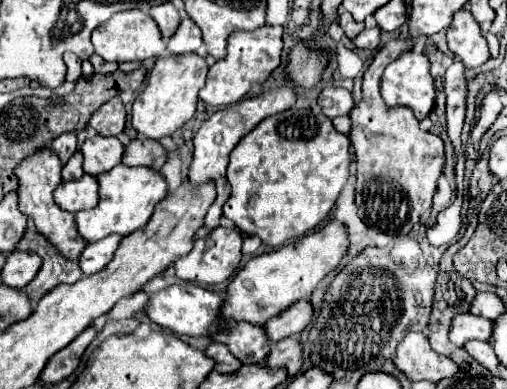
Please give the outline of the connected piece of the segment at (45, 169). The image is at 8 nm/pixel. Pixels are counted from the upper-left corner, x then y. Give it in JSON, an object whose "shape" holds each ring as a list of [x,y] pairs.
{"shape":[[[48,147],[48,149],[38,149],[36,153],[32,153],[32,157],[26,157],[18,167],[16,167],[16,177],[18,177],[18,197],[20,197],[20,211],[24,215],[28,215],[36,227],[38,233],[42,233],[54,247],[58,247],[60,255],[66,259],[78,259],[82,249],[86,247],[84,239],[78,235],[76,223],[74,223],[74,215],[68,211],[62,211],[56,203],[54,203],[54,189],[60,185],[62,177],[62,163],[56,157],[56,153]]]}

